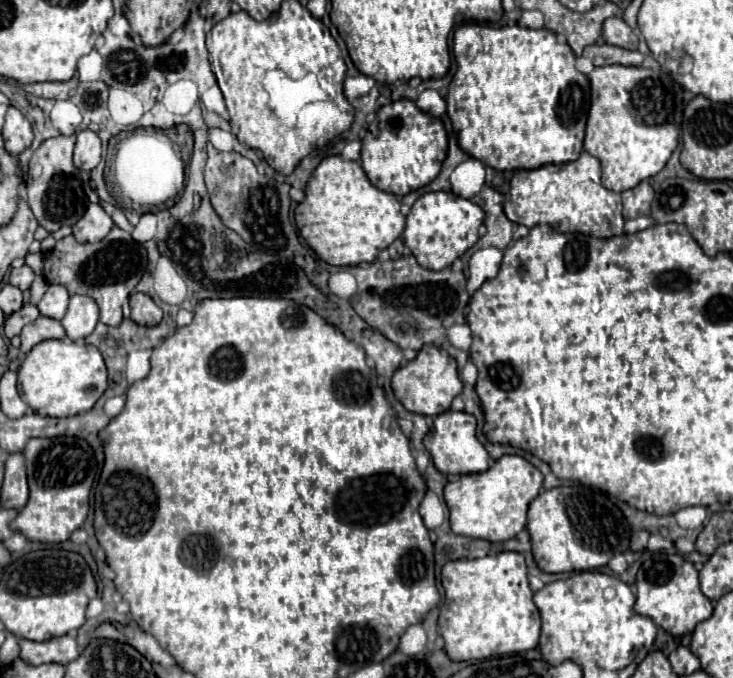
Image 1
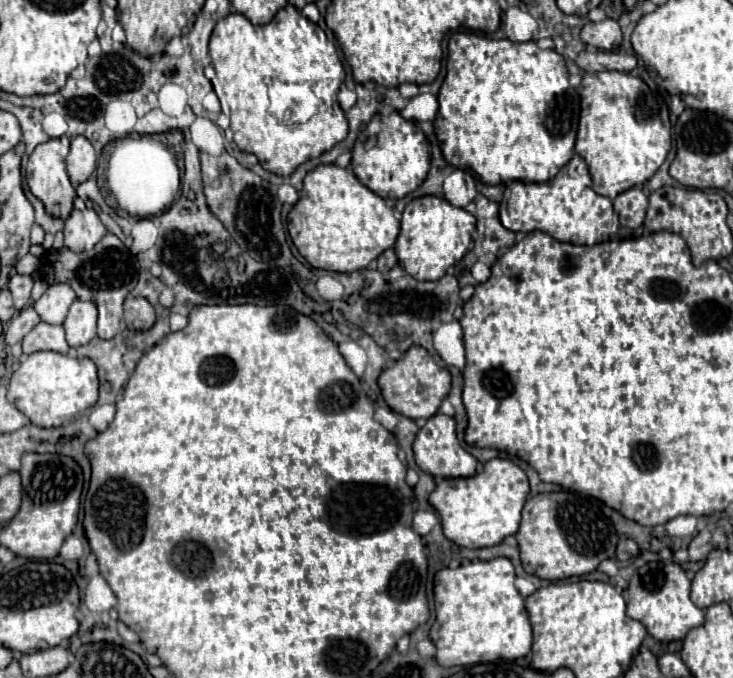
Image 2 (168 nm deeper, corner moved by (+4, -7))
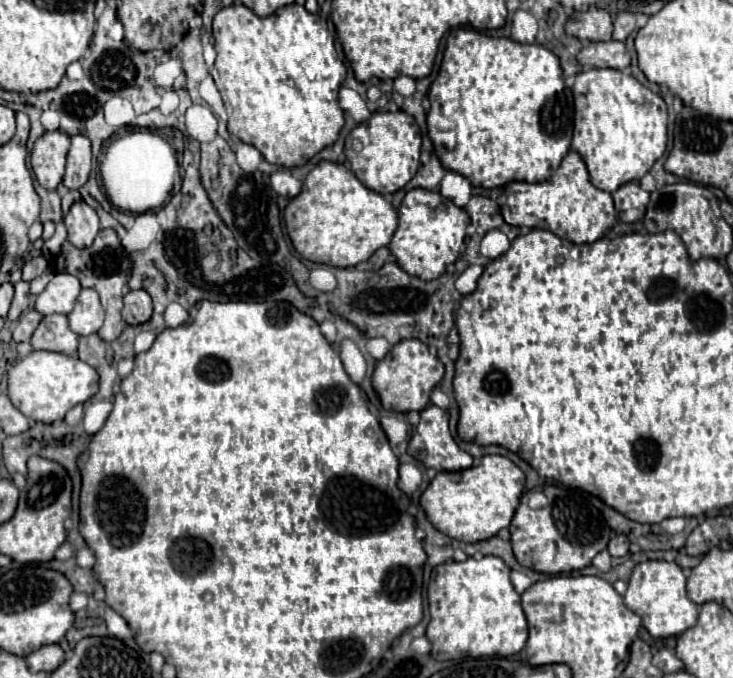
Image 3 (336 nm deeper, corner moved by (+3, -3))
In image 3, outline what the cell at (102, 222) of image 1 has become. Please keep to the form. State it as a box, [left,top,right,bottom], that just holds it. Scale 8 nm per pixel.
[65,202,99,248]

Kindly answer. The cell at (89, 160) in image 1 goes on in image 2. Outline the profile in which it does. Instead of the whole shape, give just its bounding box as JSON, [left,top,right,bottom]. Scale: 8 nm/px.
[66,136,96,186]

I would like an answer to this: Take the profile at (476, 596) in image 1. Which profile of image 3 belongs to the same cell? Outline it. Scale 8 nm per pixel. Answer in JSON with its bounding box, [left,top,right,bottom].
[427,556,529,660]

